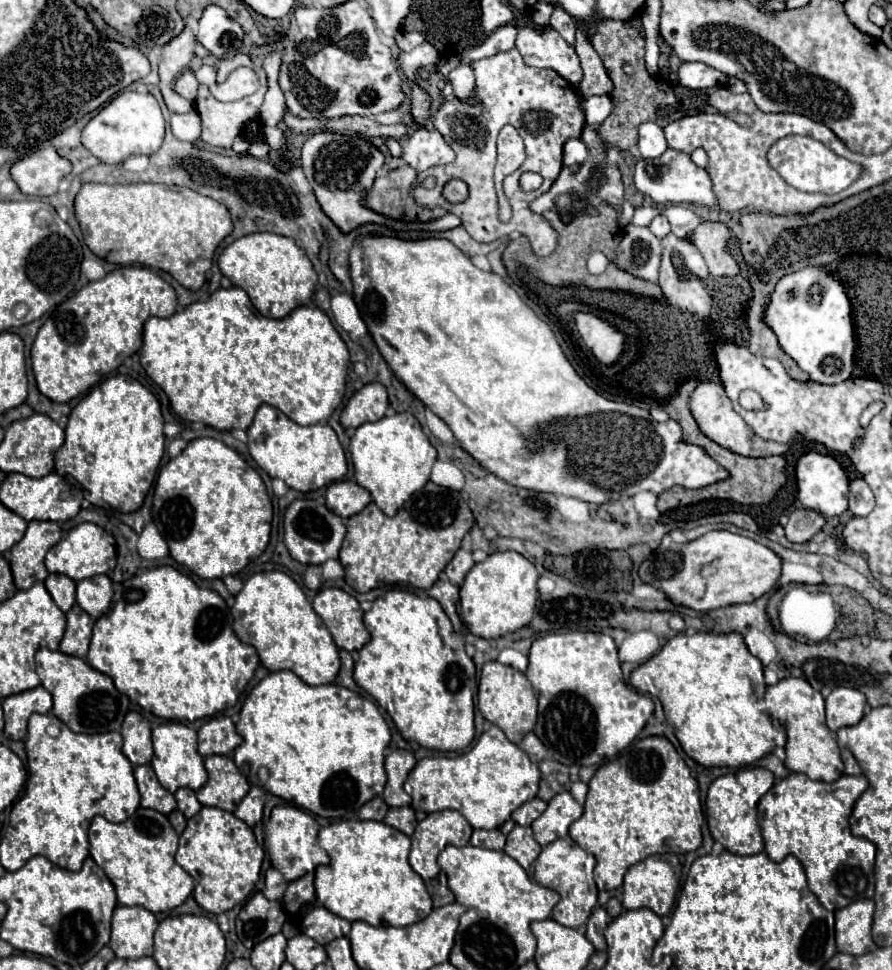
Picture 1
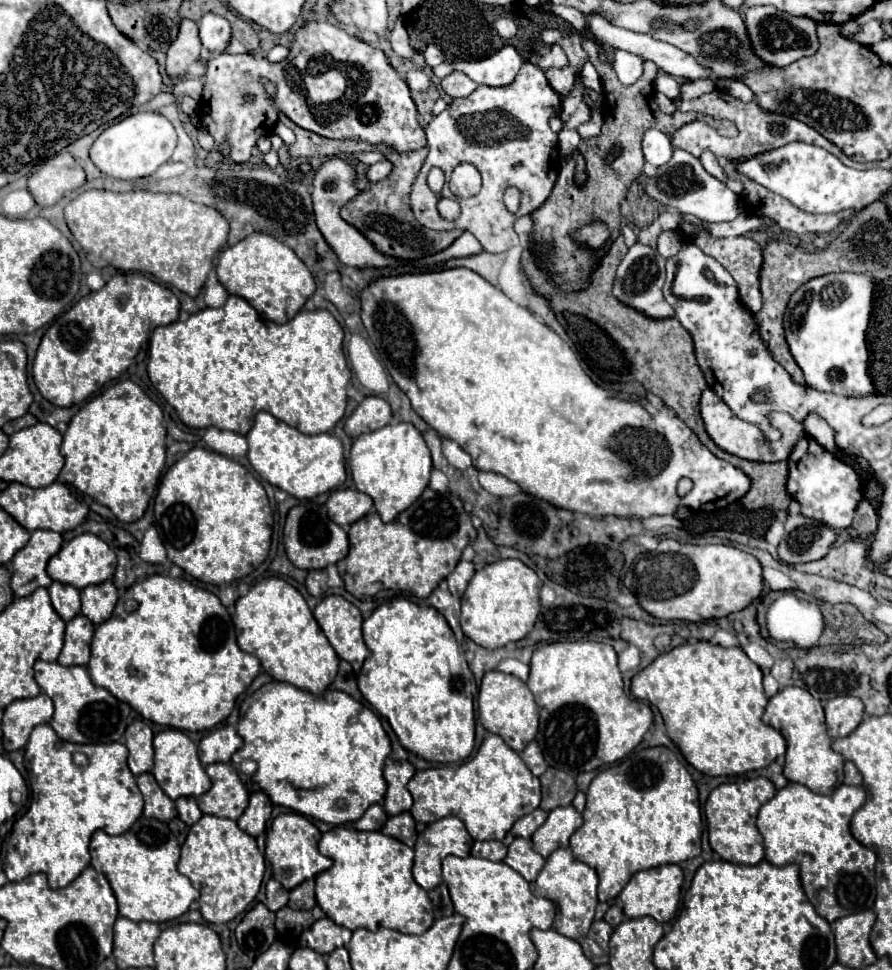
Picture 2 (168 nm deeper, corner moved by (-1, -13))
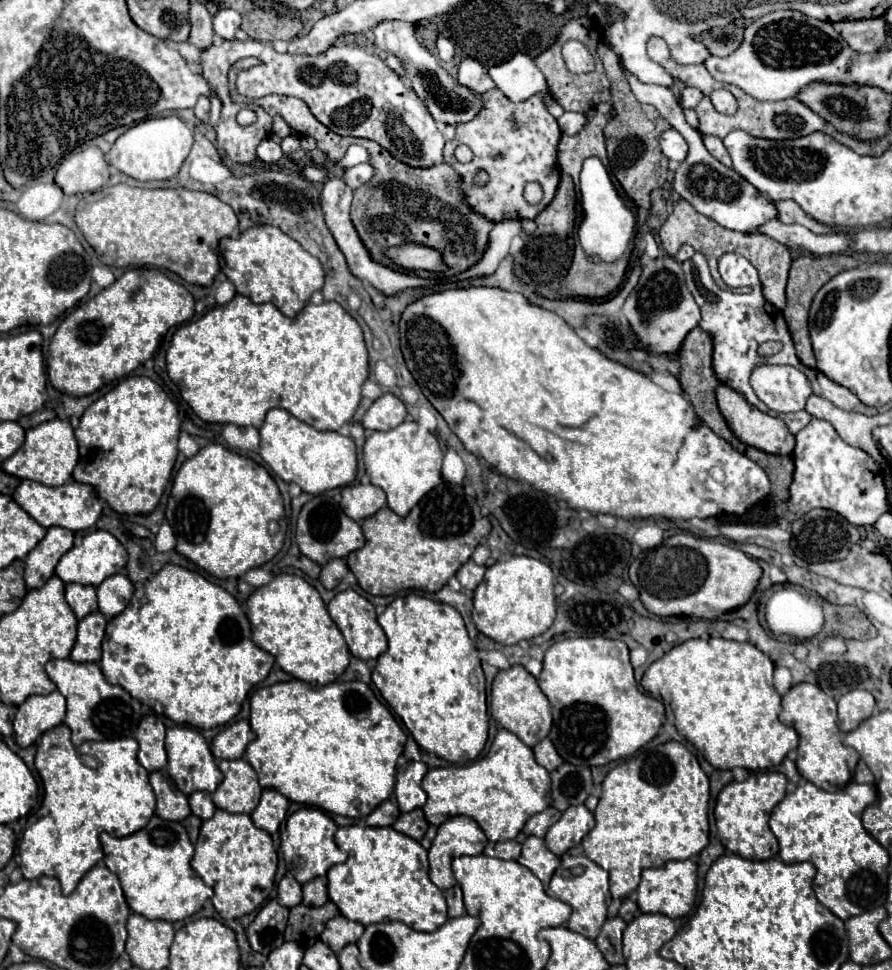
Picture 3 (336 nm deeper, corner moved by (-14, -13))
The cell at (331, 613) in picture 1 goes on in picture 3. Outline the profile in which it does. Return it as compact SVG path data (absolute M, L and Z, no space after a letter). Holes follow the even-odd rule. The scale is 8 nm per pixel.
M343 590L327 604L327 608L329 608L333 622L337 624L337 628L345 636L345 642L355 658L375 660L379 654L383 654L387 650L387 636L385 636L383 628L379 628L379 624L377 624L375 606L367 598L363 598L355 590Z

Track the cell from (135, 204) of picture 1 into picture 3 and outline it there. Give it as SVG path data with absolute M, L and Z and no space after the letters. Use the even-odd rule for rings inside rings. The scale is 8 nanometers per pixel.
M115 184L79 200L77 228L107 266L155 266L179 274L199 286L211 286L219 272L219 240L237 228L237 215L229 204L209 192L187 188L133 188Z

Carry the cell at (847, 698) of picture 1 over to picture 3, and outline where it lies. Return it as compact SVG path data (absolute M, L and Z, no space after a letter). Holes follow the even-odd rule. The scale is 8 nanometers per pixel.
M851 690L839 698L837 708L839 728L843 732L851 732L859 726L859 722L875 714L875 698L867 690Z

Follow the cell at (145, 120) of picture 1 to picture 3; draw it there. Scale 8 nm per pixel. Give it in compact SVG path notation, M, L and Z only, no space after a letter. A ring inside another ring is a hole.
M177 116L149 118L131 126L125 134L121 134L113 144L111 152L107 154L107 158L115 168L119 168L121 172L125 172L135 180L141 182L169 180L179 172L191 146L193 146L193 130L181 118Z

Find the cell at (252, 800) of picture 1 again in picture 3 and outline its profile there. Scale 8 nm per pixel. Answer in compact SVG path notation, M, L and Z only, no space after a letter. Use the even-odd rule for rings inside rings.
M263 790L259 806L251 812L251 820L257 828L273 834L279 830L279 824L285 820L289 808L289 798L277 790Z

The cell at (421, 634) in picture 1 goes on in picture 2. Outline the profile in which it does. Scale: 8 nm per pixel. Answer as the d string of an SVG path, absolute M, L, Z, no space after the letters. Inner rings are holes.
M394 598L378 606L372 616L364 620L362 632L364 642L370 648L370 658L364 660L358 674L358 688L374 710L388 718L400 744L408 752L414 752L430 762L452 764L466 760L475 747L474 696L478 688L444 616L430 606L420 606L406 598Z

